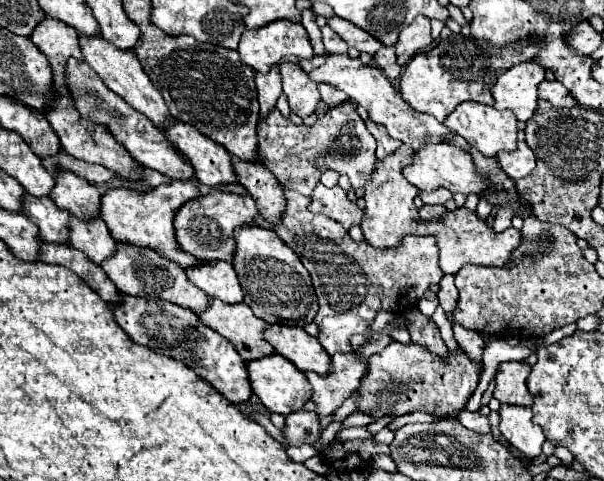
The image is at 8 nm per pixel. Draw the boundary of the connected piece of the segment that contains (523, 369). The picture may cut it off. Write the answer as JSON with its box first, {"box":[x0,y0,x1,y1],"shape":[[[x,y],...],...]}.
{"box":[495,363,533,407],"shape":[[[501,363],[495,375],[497,387],[495,387],[495,399],[499,399],[501,405],[521,405],[521,407],[529,407],[533,403],[527,387],[525,387],[525,379],[529,375],[531,367],[525,363]]]}

